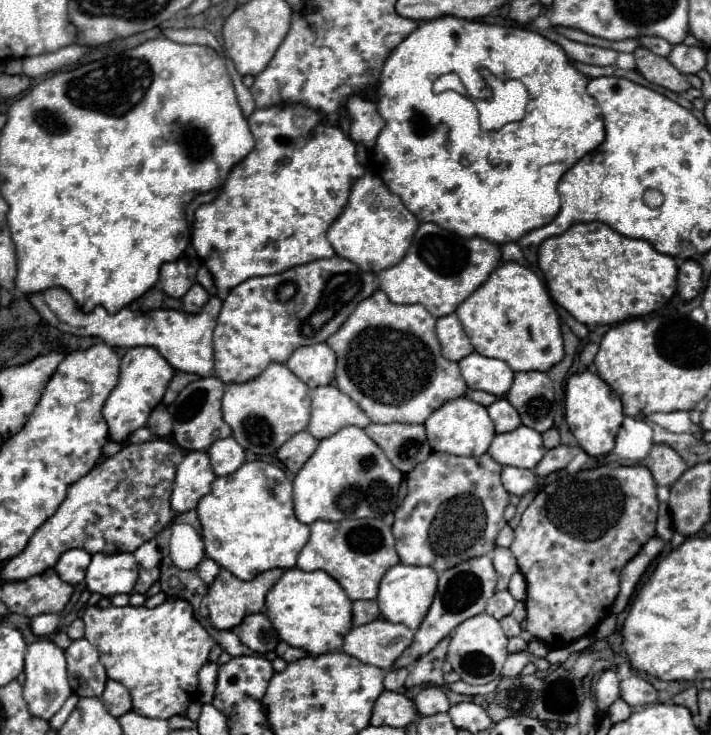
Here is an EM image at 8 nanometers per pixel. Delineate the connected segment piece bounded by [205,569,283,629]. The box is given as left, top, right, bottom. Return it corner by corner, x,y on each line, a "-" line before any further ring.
221,569
217,579
213,581
213,585
209,585
209,593
207,593
207,599
205,599
205,605
209,609
209,617
211,617
213,625
217,629
233,629
235,625
241,623
241,619
245,615
261,613
263,607
265,607
267,591
277,583
277,579
281,575
283,575
283,569
271,569
271,571
257,575
251,581
241,581
233,573
229,573
227,569

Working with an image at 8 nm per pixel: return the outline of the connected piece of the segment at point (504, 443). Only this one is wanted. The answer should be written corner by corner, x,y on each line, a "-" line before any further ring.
519,425
509,433
495,435
489,455
501,465
513,465
521,469
533,469
545,455
541,433
531,427

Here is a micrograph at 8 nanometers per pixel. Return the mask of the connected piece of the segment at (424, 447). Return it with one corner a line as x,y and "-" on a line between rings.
371,423
365,427
365,433
383,449
387,459
401,473
409,473
417,463
425,461
431,455
431,447
423,425

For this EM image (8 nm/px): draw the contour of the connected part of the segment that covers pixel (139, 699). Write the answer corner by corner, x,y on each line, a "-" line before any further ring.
167,599
165,603
147,609
147,607
87,607
83,615
85,639
97,647
101,663
109,679
123,683
133,699
133,711
145,717
169,719
173,715
185,715
189,703
197,693
197,673
207,663
209,651
215,645
211,635
195,619
193,607
185,599

